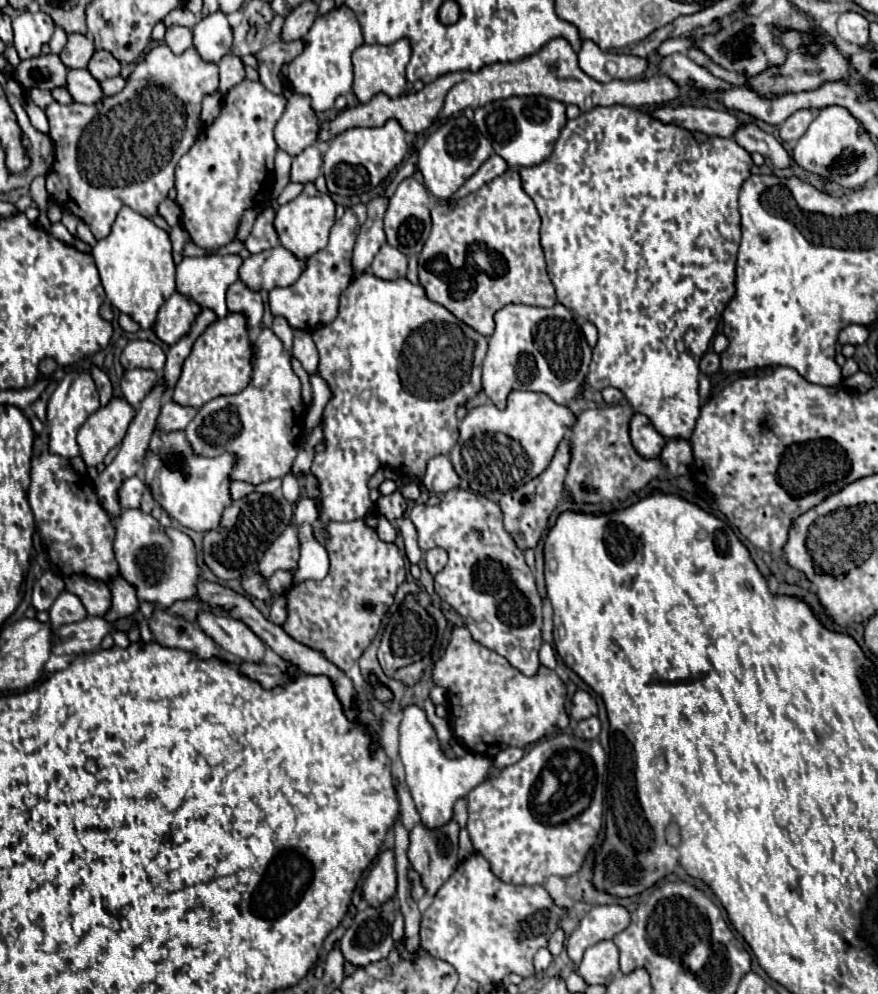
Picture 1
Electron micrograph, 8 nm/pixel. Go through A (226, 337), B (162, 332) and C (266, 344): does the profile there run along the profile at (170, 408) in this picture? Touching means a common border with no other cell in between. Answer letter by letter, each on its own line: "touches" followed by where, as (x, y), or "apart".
A: touches (182, 405)
B: apart
C: touches (192, 420)

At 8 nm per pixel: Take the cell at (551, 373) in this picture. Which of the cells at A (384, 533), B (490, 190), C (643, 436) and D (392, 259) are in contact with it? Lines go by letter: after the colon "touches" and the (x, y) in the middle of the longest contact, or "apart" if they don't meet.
A: apart
B: touches (517, 303)
C: apart
D: apart

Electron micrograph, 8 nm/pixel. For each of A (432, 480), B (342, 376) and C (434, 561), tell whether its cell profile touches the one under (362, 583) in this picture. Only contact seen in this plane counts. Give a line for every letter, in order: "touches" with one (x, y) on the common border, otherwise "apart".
A: apart
B: touches (328, 520)
C: apart

